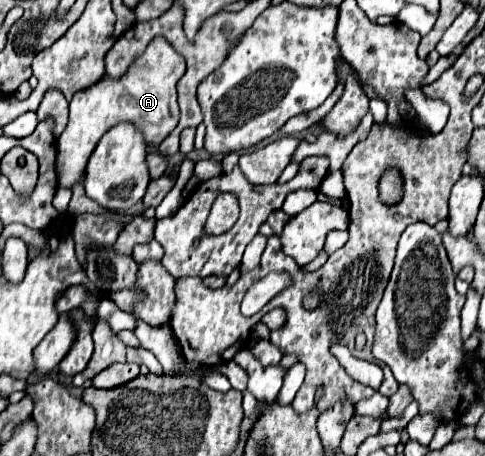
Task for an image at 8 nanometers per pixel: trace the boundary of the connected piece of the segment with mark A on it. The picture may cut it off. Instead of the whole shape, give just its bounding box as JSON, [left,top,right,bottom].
[56,36,186,188]

